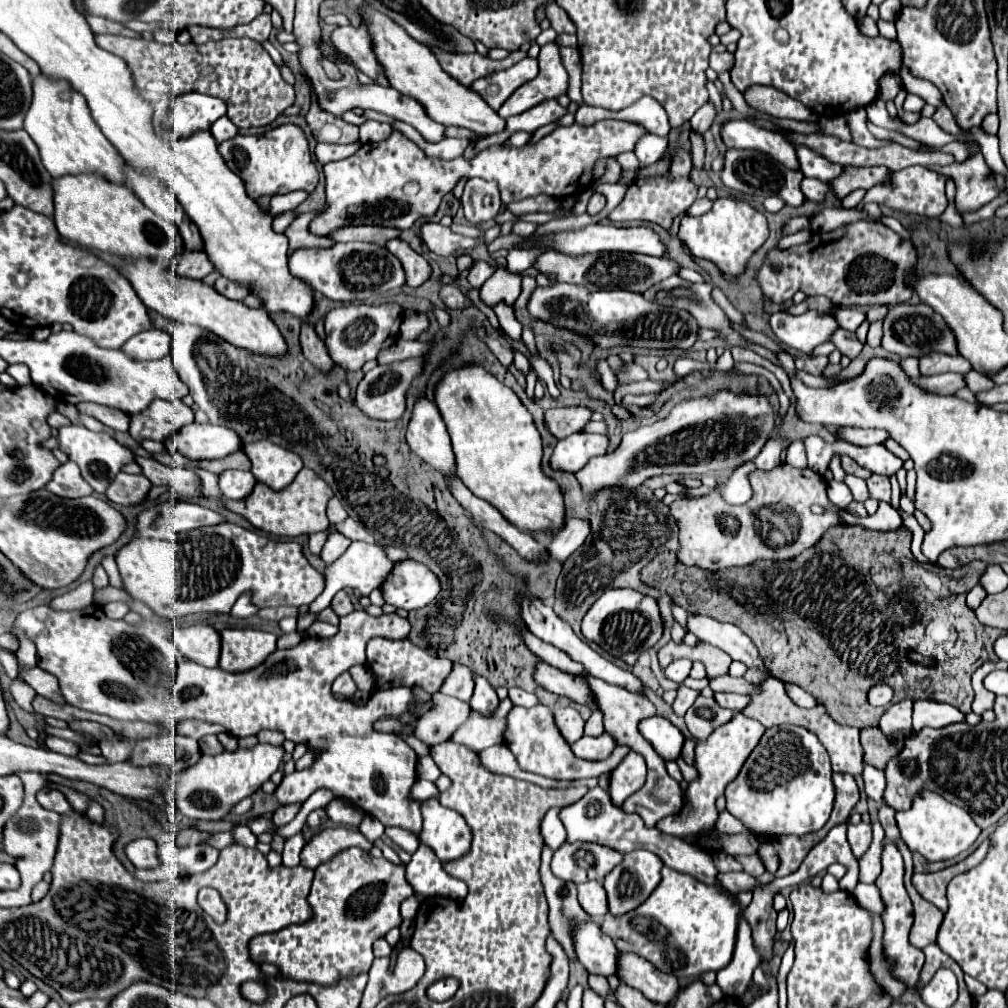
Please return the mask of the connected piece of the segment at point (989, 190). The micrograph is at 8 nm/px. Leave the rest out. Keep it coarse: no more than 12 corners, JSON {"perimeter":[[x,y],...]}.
{"perimeter":[[982,153],[940,169],[956,181],[960,215],[1000,193]]}

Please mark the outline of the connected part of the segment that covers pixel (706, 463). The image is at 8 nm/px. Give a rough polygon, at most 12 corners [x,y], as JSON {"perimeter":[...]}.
{"perimeter":[[764,393],[684,399],[576,477],[590,497],[724,475],[774,429]]}

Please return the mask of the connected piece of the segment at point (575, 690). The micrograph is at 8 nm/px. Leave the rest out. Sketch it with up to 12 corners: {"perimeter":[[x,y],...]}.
{"perimeter":[[540,663],[534,679],[546,691],[594,707],[582,677]]}

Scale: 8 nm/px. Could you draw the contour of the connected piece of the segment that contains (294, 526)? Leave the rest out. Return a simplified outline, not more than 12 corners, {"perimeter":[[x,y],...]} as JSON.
{"perimeter":[[302,469],[282,491],[256,483],[222,505],[252,527],[298,537],[328,527],[332,489]]}

